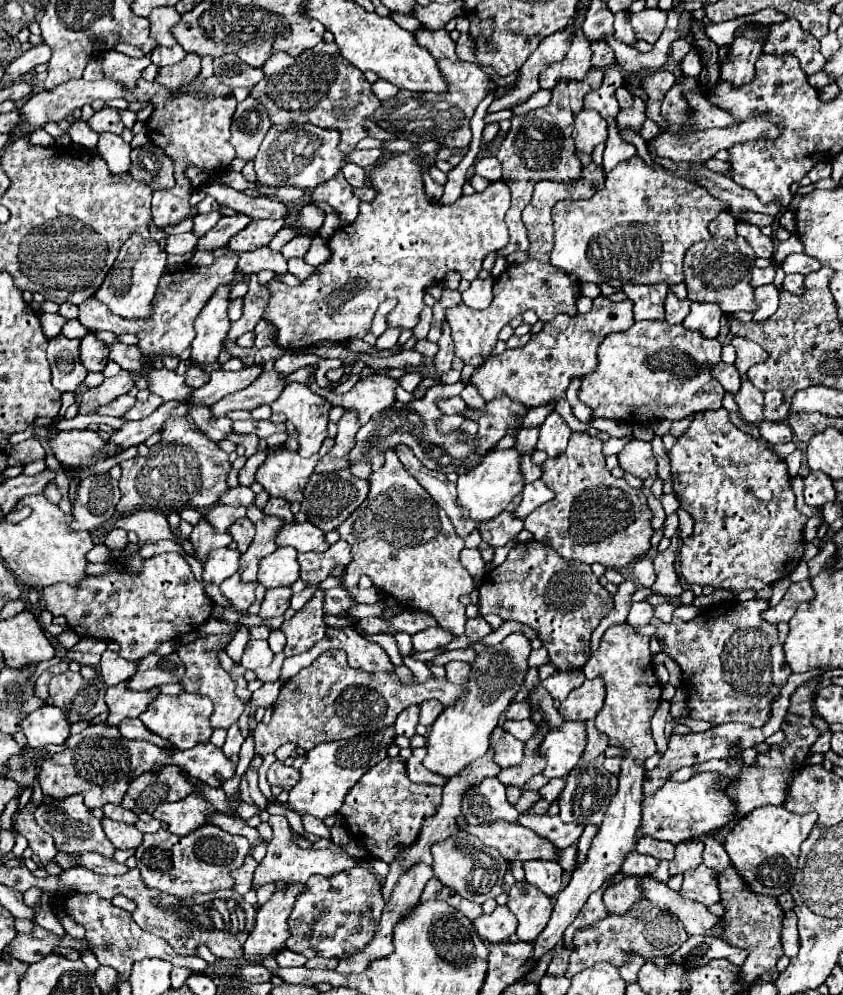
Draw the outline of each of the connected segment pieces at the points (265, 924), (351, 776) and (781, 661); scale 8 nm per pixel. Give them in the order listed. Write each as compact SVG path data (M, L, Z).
M287 884L283 890L277 890L257 912L257 922L253 932L249 934L247 942L245 942L245 958L249 962L257 962L263 956L275 956L277 950L285 944L285 940L289 938L289 928L287 928L287 918L293 910L295 898L305 890L305 884Z
M381 728L381 732L359 734L347 740L323 742L307 752L307 760L301 766L301 778L289 792L289 806L297 814L311 814L315 818L327 818L335 814L347 796L347 792L357 784L357 780L381 760L387 758L387 748L393 744L393 728Z
M753 598L747 602L731 602L731 604L719 606L717 610L703 610L689 622L675 616L671 622L661 622L655 616L651 618L651 624L657 628L655 638L663 640L663 652L671 656L683 672L687 698L693 708L689 718L707 720L713 724L743 722L757 728L761 728L769 720L771 704L779 696L781 688L785 686L785 680L789 678L791 670L785 660L783 646L777 640L777 626L761 618L761 612L767 610L767 604L769 600L765 598Z

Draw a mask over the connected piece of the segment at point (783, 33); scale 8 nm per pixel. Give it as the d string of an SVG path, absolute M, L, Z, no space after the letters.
M789 18L783 24L769 26L769 36L765 40L763 52L777 56L787 52L797 56L807 76L811 76L813 72L825 66L825 58L819 52L819 40L811 36L807 30L803 30L799 20L793 20L793 18Z

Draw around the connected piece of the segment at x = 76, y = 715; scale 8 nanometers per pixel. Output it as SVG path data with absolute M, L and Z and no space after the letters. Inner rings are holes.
M79 672L55 674L49 684L49 696L57 708L61 708L69 722L91 720L107 712L105 704L107 684L101 678L85 680Z

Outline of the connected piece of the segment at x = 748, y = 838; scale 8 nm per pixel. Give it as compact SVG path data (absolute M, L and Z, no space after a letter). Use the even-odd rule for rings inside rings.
M765 806L749 812L731 826L723 846L731 858L731 864L751 892L775 898L789 892L793 884L793 874L797 870L799 846L803 840L807 840L811 828L815 826L815 820L817 812L793 814L783 806Z

